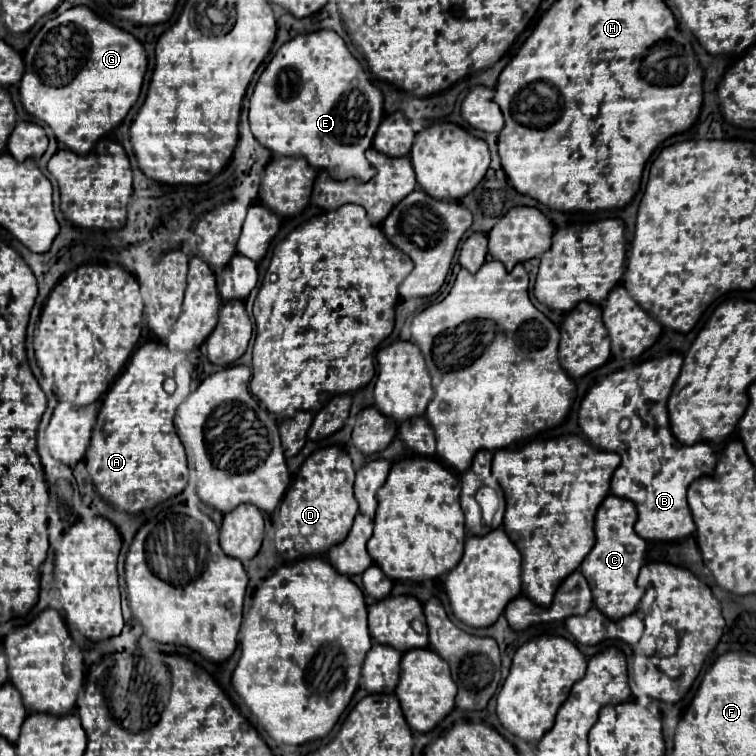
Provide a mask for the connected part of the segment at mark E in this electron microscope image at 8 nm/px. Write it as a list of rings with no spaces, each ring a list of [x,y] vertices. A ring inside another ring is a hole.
[[[334,30],[298,34],[282,44],[270,60],[270,66],[266,66],[258,78],[250,98],[250,128],[262,146],[282,156],[302,156],[310,166],[328,170],[334,180],[358,178],[360,182],[368,182],[376,174],[364,152],[370,148],[380,120],[382,92],[368,80],[360,62],[350,54],[344,40]]]

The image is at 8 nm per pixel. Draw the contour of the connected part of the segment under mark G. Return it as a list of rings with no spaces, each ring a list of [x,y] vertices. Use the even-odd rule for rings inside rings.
[[[86,6],[66,10],[54,20],[48,20],[42,30],[62,30],[62,56],[56,68],[66,68],[62,64],[70,58],[68,62],[74,66],[74,74],[66,82],[54,82],[50,86],[36,70],[28,68],[20,82],[20,100],[32,116],[54,130],[58,142],[76,154],[88,154],[96,140],[116,128],[138,100],[146,72],[144,46],[130,32],[94,16]]]

